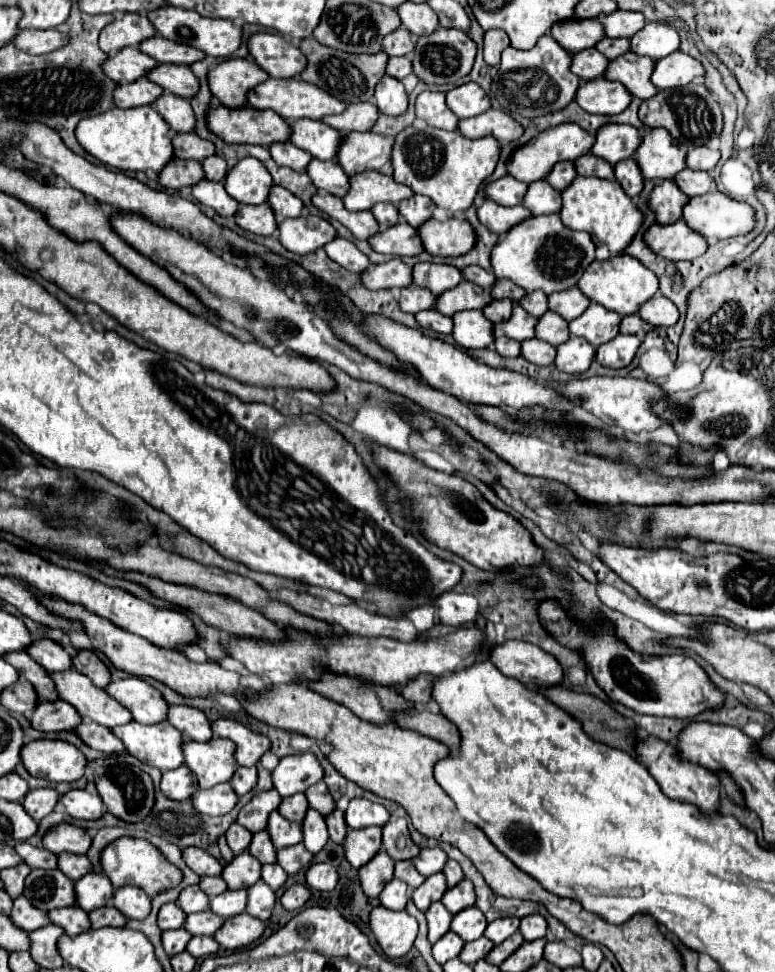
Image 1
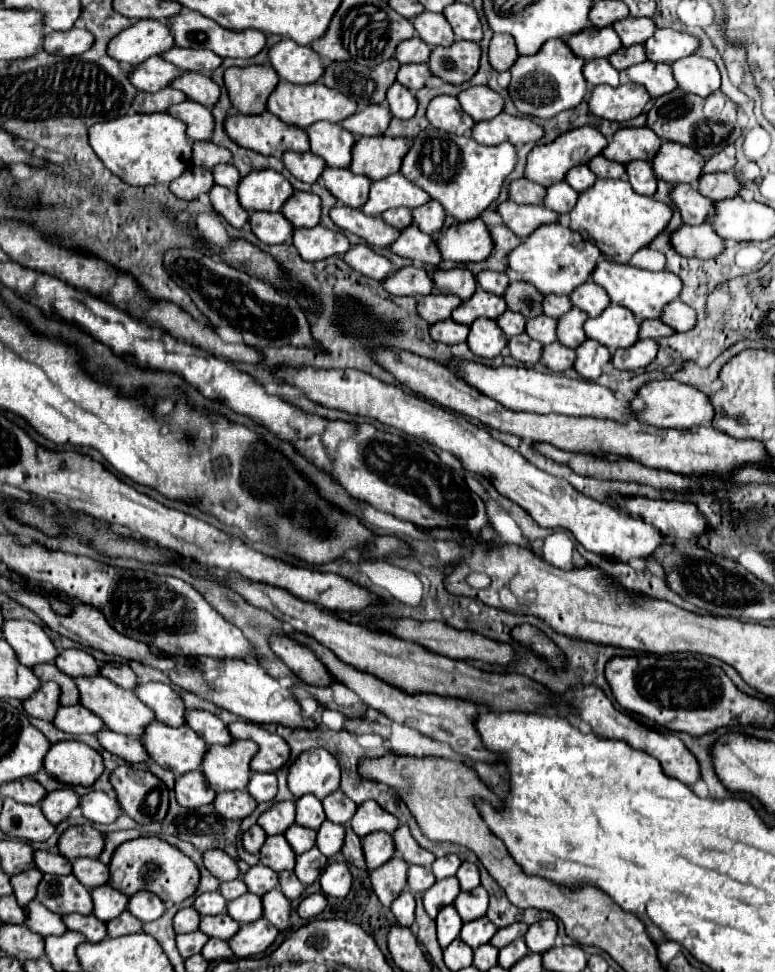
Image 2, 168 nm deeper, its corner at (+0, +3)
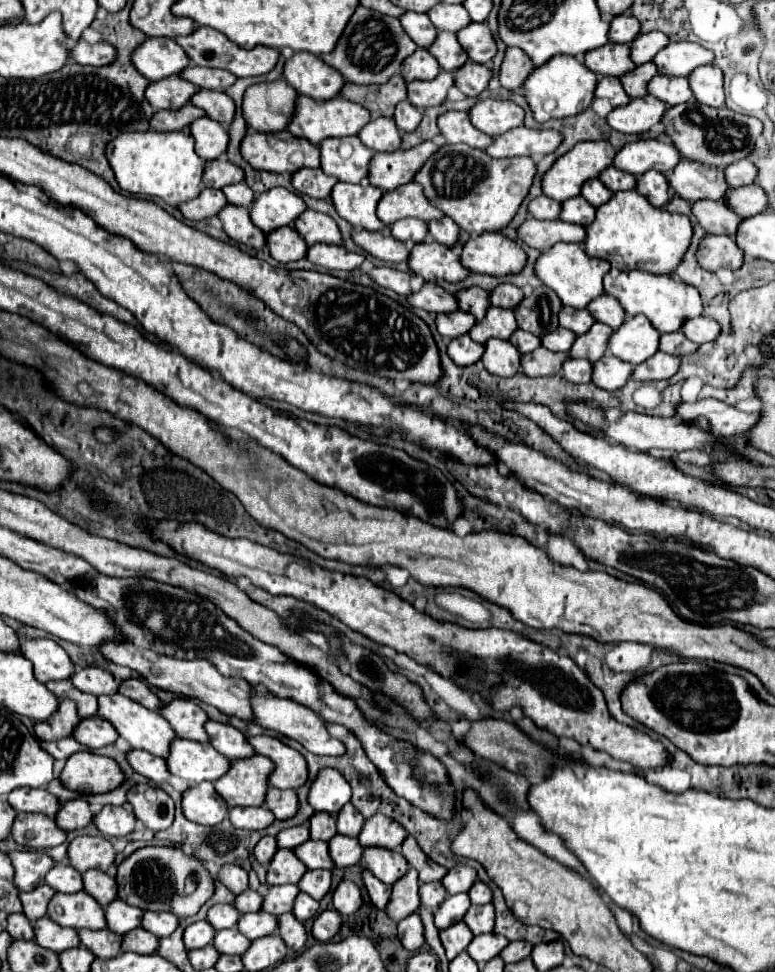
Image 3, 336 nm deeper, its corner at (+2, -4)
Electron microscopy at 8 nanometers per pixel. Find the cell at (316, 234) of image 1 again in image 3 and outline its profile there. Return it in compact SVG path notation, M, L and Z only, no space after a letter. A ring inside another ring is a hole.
M314 245L314 247L310 247L306 259L312 261L314 265L328 269L328 271L334 271L334 269L354 271L364 261L362 255L352 253L352 251L348 251L346 247L340 247L340 245L338 247L334 247L334 245Z

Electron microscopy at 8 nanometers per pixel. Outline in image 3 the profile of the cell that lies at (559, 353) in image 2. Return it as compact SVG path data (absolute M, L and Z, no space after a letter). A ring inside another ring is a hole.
M568 357L562 365L562 373L570 383L592 383L592 363L588 359Z

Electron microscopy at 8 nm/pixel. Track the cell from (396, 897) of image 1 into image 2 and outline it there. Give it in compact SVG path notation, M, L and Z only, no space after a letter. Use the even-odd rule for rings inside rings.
M404 890L404 892L400 892L400 894L396 896L396 900L392 902L390 910L394 912L394 916L396 916L396 920L398 920L400 924L412 926L412 924L414 924L414 906L416 906L414 896L412 896L408 890Z

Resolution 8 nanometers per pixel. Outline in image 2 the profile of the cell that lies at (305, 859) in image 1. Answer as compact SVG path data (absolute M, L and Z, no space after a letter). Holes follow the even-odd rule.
M310 848L308 852L296 856L294 872L302 884L312 884L314 880L318 880L324 864L326 864L326 856L318 848Z

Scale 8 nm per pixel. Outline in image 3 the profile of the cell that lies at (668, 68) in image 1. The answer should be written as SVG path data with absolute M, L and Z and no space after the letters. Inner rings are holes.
M698 67L688 81L698 103L710 107L724 105L724 73L718 67Z

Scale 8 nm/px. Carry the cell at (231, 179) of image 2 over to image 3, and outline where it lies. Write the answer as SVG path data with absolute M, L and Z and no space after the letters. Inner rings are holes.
M238 183L238 185L230 185L222 189L224 195L230 199L232 205L240 205L240 207L252 207L254 203L254 191L246 185L246 183Z

